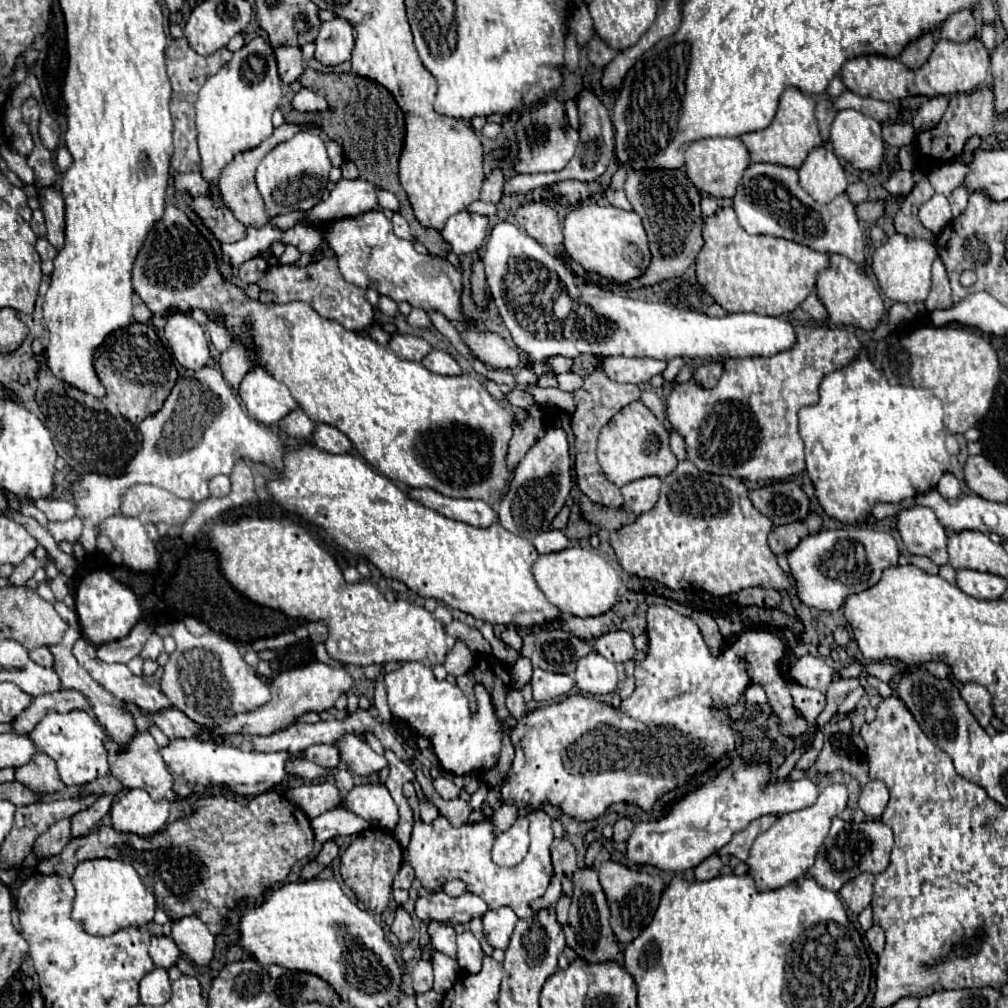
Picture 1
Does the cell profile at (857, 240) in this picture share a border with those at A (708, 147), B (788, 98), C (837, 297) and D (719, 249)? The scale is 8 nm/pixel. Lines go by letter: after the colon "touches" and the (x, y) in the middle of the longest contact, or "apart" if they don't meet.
A: touches (740, 181)
B: touches (775, 164)
C: touches (849, 258)
D: touches (771, 235)

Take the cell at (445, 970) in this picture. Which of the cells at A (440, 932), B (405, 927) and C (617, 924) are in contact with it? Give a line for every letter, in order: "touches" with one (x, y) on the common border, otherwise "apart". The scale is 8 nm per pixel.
A: touches (443, 953)
B: apart
C: apart

